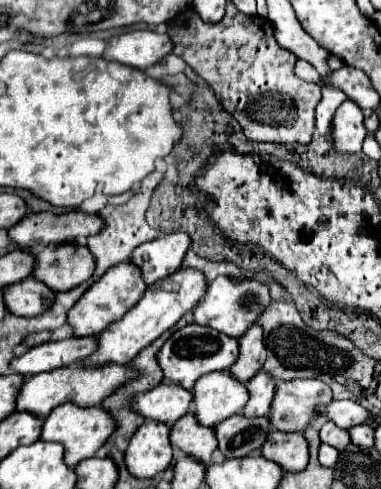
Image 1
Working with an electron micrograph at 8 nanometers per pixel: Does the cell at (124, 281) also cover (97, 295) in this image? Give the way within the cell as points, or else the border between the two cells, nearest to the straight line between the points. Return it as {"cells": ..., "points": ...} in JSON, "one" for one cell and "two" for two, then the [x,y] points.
{"cells":"one","points":[[110,287]]}

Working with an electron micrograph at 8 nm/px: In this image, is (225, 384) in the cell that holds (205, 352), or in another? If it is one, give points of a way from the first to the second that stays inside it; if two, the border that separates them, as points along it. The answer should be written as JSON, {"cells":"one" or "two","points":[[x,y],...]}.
{"cells":"two","points":[[190,390],[195,386],[197,379],[203,378],[203,375],[208,375],[215,371],[229,370]]}

